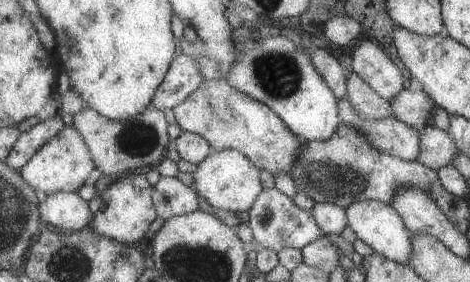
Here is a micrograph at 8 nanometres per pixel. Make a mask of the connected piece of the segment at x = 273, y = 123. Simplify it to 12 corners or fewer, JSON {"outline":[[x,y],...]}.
{"outline":[[205,79],[173,109],[216,152],[290,173],[305,142],[268,105]]}

